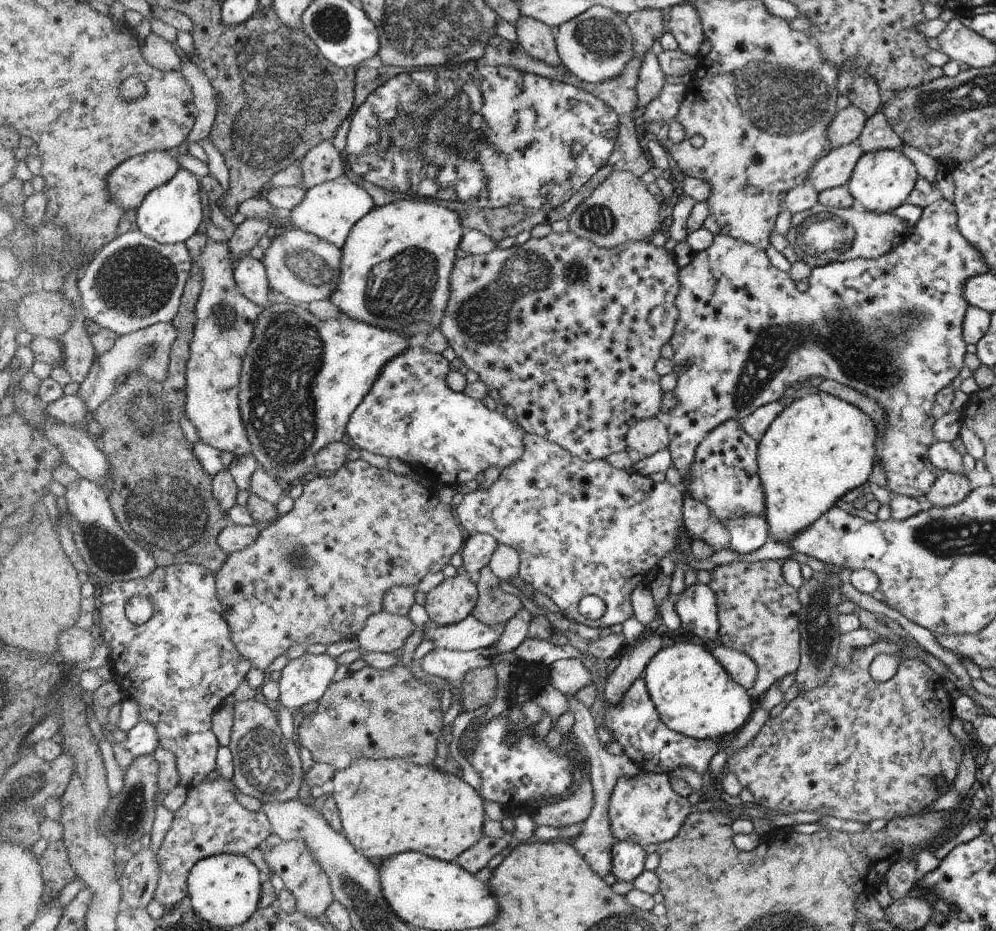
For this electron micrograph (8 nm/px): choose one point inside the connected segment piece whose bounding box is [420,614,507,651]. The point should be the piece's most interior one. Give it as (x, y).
(470, 634)

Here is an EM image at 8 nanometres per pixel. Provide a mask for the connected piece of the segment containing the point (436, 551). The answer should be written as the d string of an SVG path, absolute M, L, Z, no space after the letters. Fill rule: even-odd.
M364 459L346 461L344 466L334 475L318 475L313 480L305 482L300 498L294 501L293 507L286 514L279 514L271 523L262 526L256 540L246 548L233 552L224 561L223 568L217 574L219 578L220 598L224 598L223 610L228 610L228 624L232 628L232 638L244 658L250 659L255 668L260 668L268 674L268 666L275 658L284 654L294 644L300 644L306 649L312 644L331 645L344 638L357 638L366 626L368 620L383 610L386 594L395 586L417 586L428 572L442 571L454 552L458 552L464 544L464 536L460 526L454 520L450 505L444 506L434 492L423 485L413 482L407 477L397 475L390 470L381 469L366 462Z

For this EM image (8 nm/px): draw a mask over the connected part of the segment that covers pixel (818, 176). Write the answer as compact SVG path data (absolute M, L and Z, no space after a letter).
M857 142L831 149L826 157L811 166L805 184L817 193L846 185L862 153Z

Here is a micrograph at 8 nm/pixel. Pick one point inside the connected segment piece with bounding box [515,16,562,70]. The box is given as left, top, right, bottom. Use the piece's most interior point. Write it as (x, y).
(536, 38)

